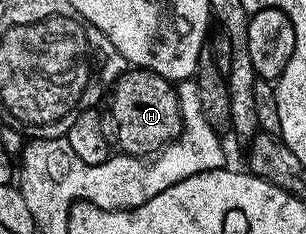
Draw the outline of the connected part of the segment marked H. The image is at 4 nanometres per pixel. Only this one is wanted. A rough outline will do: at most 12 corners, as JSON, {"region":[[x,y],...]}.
{"region":[[131,67],[108,110],[117,147],[146,158],[182,132],[175,85]]}

